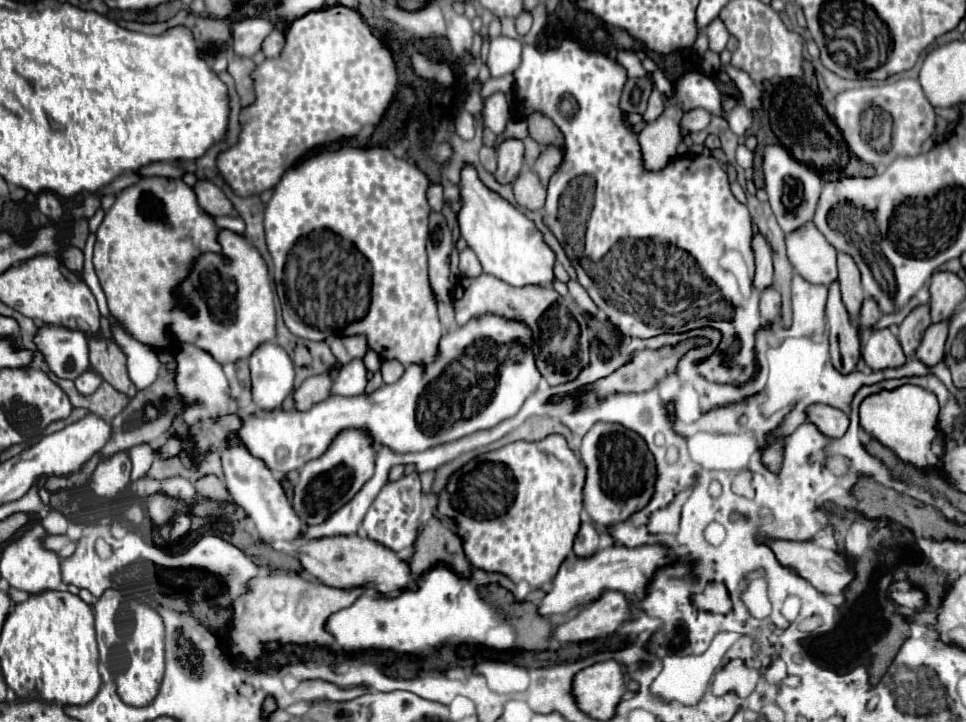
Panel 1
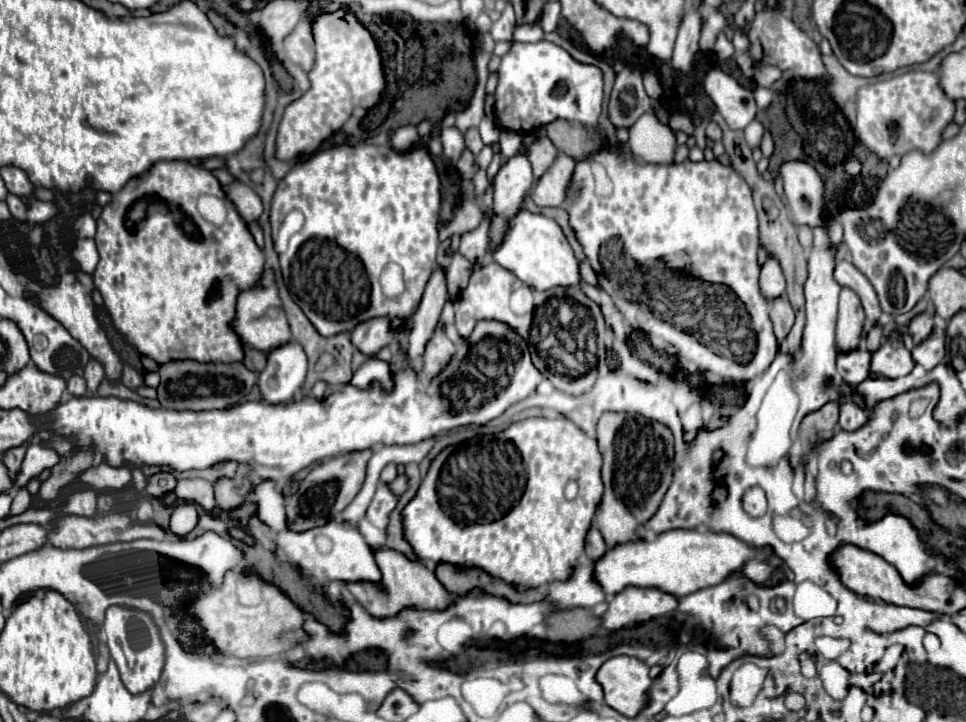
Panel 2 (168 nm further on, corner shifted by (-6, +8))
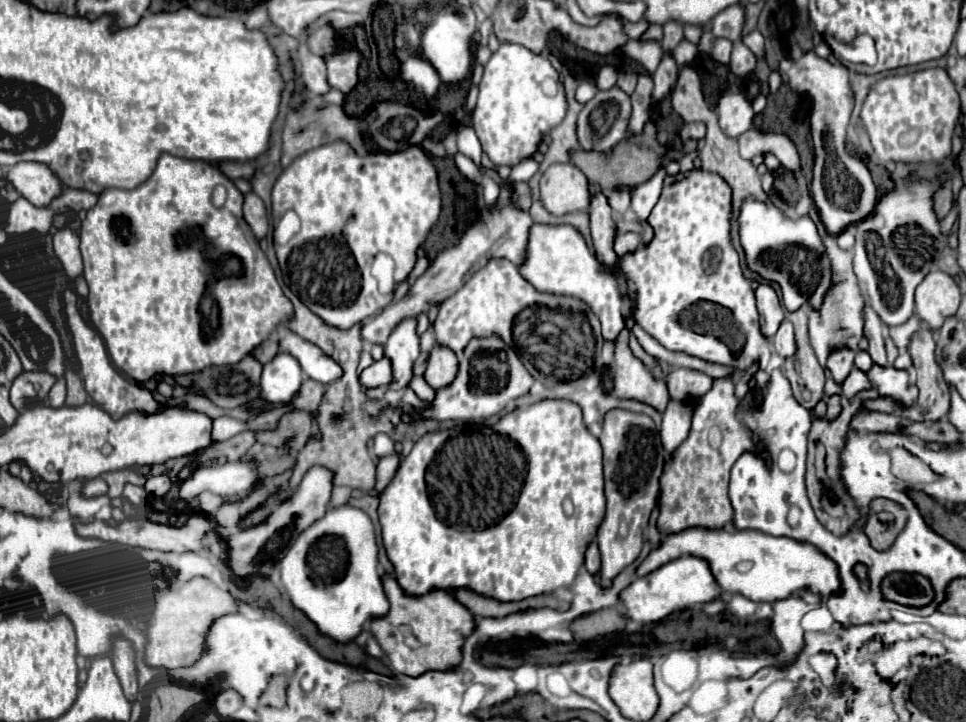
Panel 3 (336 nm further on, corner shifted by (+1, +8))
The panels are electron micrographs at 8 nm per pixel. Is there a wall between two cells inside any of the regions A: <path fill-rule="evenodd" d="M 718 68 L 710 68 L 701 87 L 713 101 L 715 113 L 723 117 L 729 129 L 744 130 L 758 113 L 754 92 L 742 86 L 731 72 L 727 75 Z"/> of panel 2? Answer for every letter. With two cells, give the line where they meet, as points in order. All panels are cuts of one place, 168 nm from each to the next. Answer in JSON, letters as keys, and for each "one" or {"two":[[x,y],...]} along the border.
{"A":"one"}

